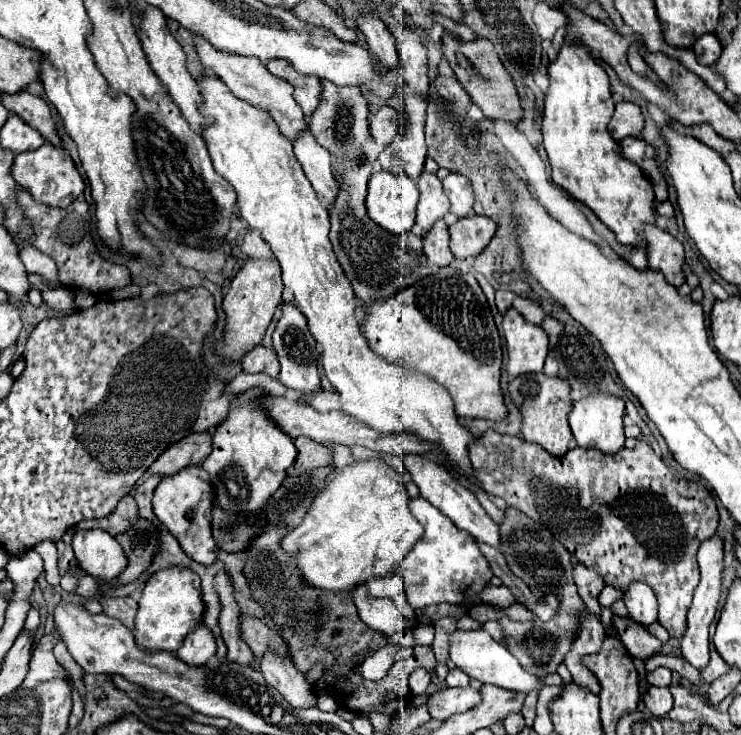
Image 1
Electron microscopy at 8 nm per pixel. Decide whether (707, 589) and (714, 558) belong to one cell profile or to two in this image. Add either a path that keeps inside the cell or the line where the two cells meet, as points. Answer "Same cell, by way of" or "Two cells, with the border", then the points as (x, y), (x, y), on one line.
Same cell, by way of (704, 585)

